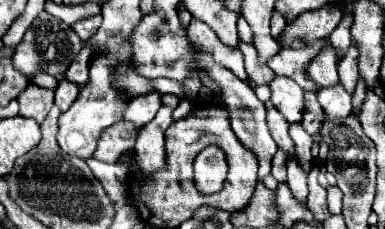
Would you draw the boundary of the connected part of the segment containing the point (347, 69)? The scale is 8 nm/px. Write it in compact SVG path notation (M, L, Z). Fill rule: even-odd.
M355 42L351 44L351 50L347 52L347 56L343 60L339 60L339 78L343 82L343 86L353 92L355 90L355 84L359 80L359 74L357 74L357 48L355 48Z

